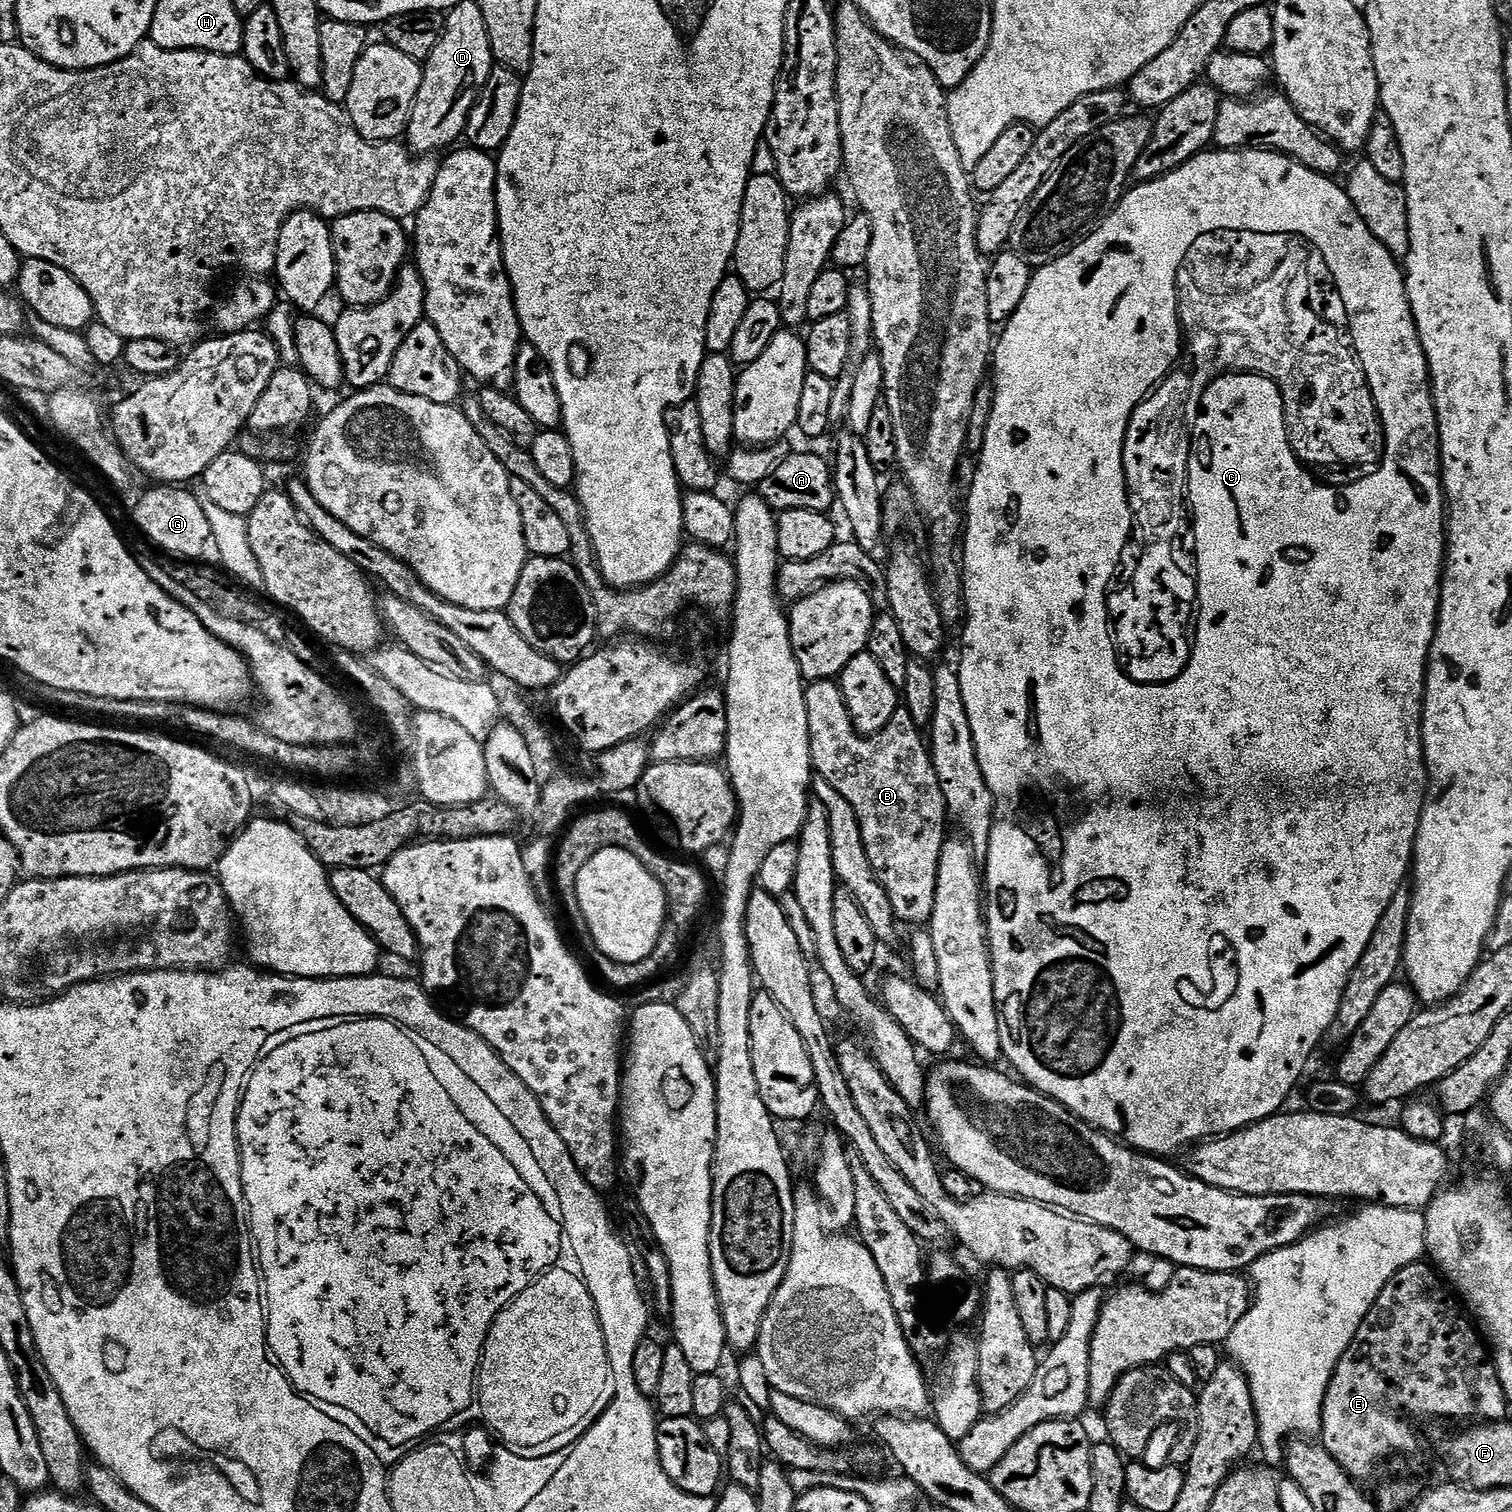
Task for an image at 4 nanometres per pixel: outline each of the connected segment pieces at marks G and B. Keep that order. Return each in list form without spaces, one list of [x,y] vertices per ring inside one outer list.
[[[152,486],[149,492],[140,496],[140,501],[132,508],[132,520],[140,527],[140,532],[152,544],[157,544],[169,557],[183,558],[196,562],[212,544],[210,518],[202,510],[202,502],[197,493],[187,492],[184,486]]]
[[[835,679],[813,680],[807,685],[806,714],[810,726],[810,754],[812,767],[834,790],[838,790],[853,807],[861,826],[862,842],[865,843],[878,882],[885,888],[897,921],[920,926],[931,921],[936,887],[938,886],[938,860],[946,839],[944,816],[946,805],[938,774],[932,765],[932,754],[922,733],[921,725],[914,722],[910,710],[903,706],[896,709],[894,718],[878,734],[862,736],[852,725],[844,709],[844,695]]]

